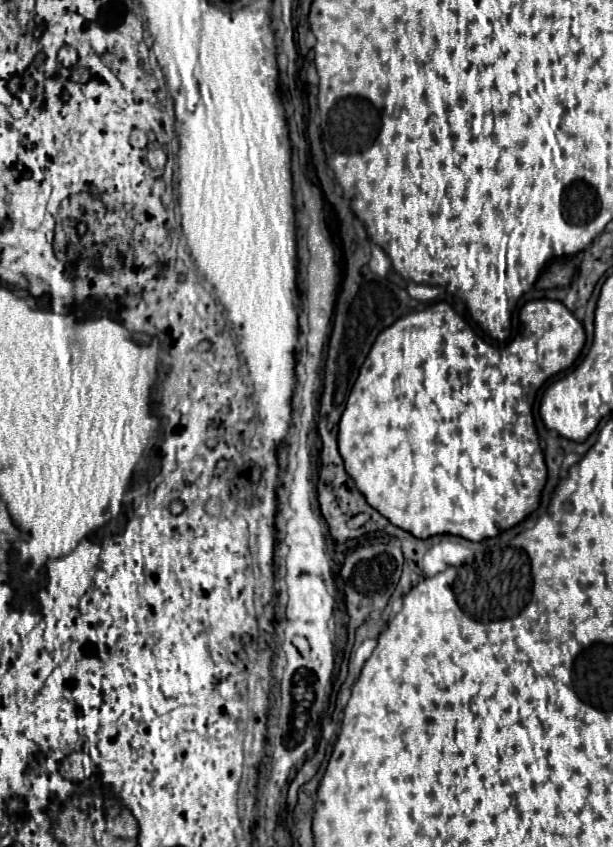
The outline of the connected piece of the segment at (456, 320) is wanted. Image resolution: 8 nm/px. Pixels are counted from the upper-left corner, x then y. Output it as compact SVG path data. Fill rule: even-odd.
M533 300L521 308L519 319L522 333L517 335L507 347L495 349L487 345L481 337L477 337L477 333L469 329L469 325L461 319L461 315L455 313L451 305L441 301L435 305L429 305L423 311L413 311L407 314L407 317L401 317L399 321L395 321L391 327L387 327L373 343L359 371L359 377L351 389L343 417L339 421L339 451L343 443L345 469L353 477L355 485L359 487L359 493L367 499L371 507L375 507L393 525L411 533L417 539L429 539L429 537L447 533L447 535L463 537L467 541L483 541L489 537L497 537L499 533L515 527L539 507L541 491L547 481L547 467L543 461L543 451L539 447L539 437L537 437L535 423L533 423L533 413L531 413L533 399L549 377L569 369L575 363L575 359L579 357L585 345L585 331L583 331L583 325L575 319L575 315L561 301Z

